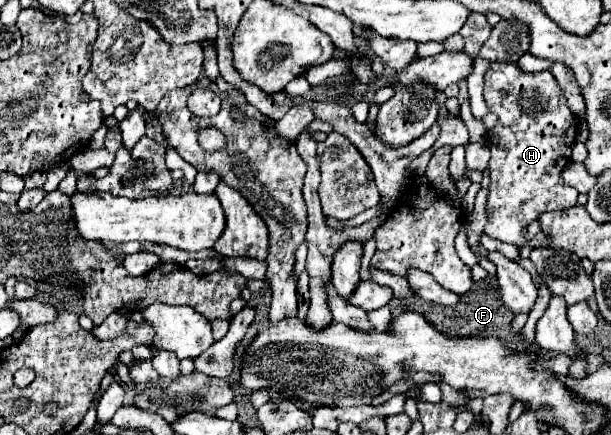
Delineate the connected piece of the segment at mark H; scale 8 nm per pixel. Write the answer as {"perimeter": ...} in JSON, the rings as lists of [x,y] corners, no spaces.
{"perimeter":[[[492,62],[488,72],[484,74],[484,100],[498,116],[498,126],[488,132],[488,146],[492,152],[488,170],[490,170],[490,194],[488,206],[492,208],[490,220],[484,228],[486,236],[496,240],[516,244],[516,246],[532,246],[540,248],[546,246],[546,236],[540,232],[532,242],[522,238],[522,228],[536,220],[542,212],[562,210],[576,204],[578,192],[562,182],[562,168],[570,162],[570,146],[576,140],[576,118],[570,108],[564,104],[564,94],[556,80],[548,80],[548,72],[522,72],[516,62]]]}

